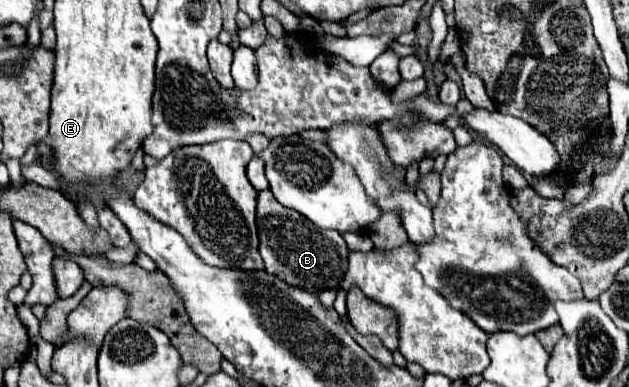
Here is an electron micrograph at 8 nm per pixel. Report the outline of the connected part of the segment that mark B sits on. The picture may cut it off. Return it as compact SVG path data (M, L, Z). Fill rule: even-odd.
M270 190L258 194L258 232L260 254L266 264L266 272L278 276L290 286L306 288L310 292L322 292L326 288L338 288L346 274L348 246L336 230L322 230L306 220L296 210L288 210L274 200Z

